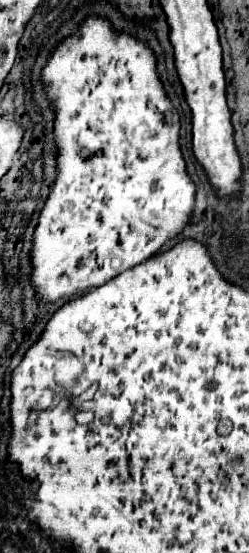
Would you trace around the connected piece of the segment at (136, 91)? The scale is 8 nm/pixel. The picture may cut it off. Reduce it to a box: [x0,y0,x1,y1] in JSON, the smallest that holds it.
[32,16,196,302]

